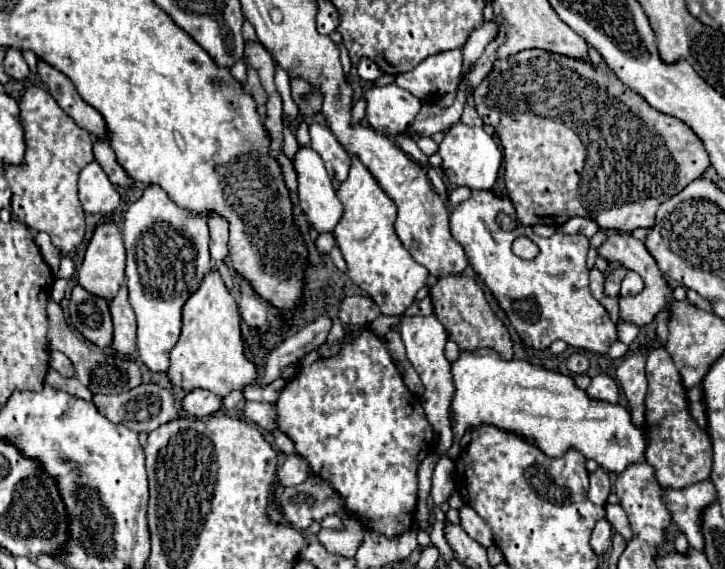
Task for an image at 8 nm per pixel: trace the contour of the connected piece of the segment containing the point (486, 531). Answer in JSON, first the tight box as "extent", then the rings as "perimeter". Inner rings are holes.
{"extent":[458,504,494,548],"perimeter":[[[464,504],[464,506],[458,510],[458,514],[460,514],[460,526],[466,530],[466,534],[468,534],[472,540],[480,542],[480,546],[484,546],[484,548],[488,548],[488,546],[494,544],[490,526],[488,526],[468,504]]]}

